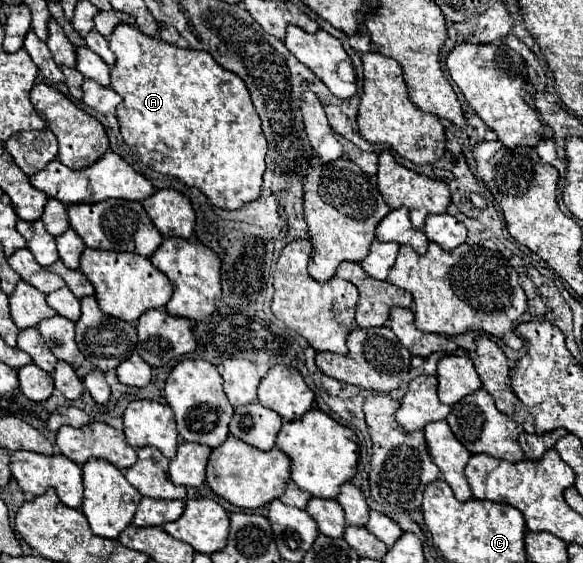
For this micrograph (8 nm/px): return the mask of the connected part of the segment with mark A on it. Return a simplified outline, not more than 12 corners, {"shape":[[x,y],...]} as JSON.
{"shape":[[119,24],[121,136],[217,208],[257,200],[243,80]]}

